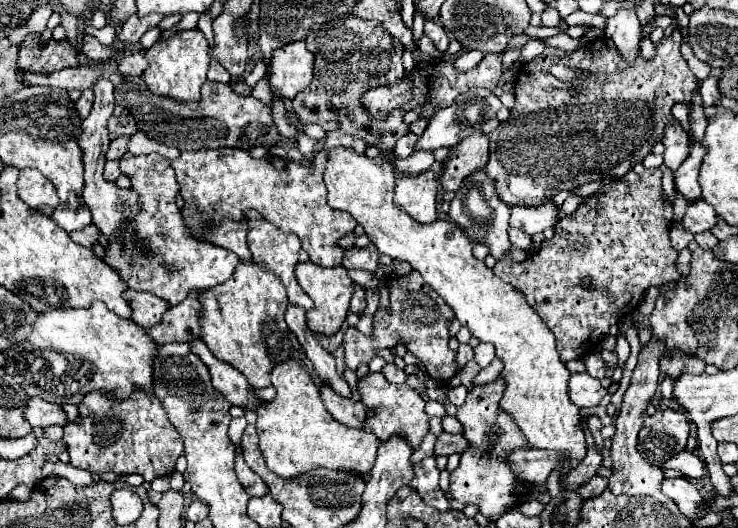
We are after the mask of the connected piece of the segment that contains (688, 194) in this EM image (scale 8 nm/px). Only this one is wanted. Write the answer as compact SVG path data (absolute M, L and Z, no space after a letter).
M694 142L688 160L678 170L674 170L676 190L684 198L698 200L700 194L702 194L700 192L700 184L698 184L698 170L700 170L700 164L702 164L704 154L706 154L706 148L702 146L702 142Z

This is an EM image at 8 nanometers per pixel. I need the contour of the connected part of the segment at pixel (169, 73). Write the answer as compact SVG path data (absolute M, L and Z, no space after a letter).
M184 30L168 40L158 40L150 50L146 50L144 56L148 60L148 68L144 70L142 80L150 92L178 102L200 100L200 86L204 84L210 68L210 48L200 30Z

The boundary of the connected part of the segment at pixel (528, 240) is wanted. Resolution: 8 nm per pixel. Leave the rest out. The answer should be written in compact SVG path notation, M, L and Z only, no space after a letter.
M510 228L510 230L508 230L508 236L510 236L510 242L512 242L516 248L528 250L530 244L532 244L532 236L526 234L526 232L520 232L520 228Z

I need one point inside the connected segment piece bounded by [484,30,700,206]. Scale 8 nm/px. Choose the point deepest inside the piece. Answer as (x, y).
(556, 138)

